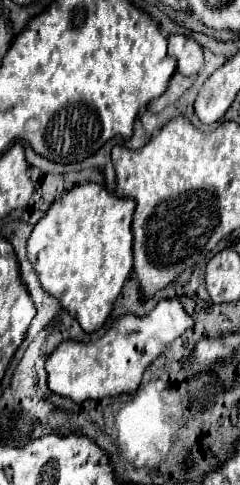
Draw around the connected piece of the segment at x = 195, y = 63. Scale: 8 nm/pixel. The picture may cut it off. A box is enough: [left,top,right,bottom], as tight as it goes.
[167,34,203,75]

